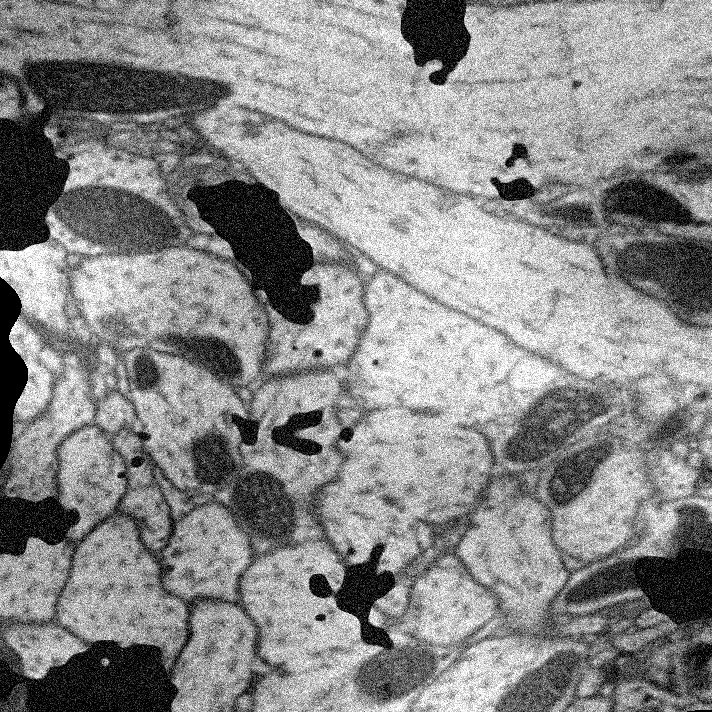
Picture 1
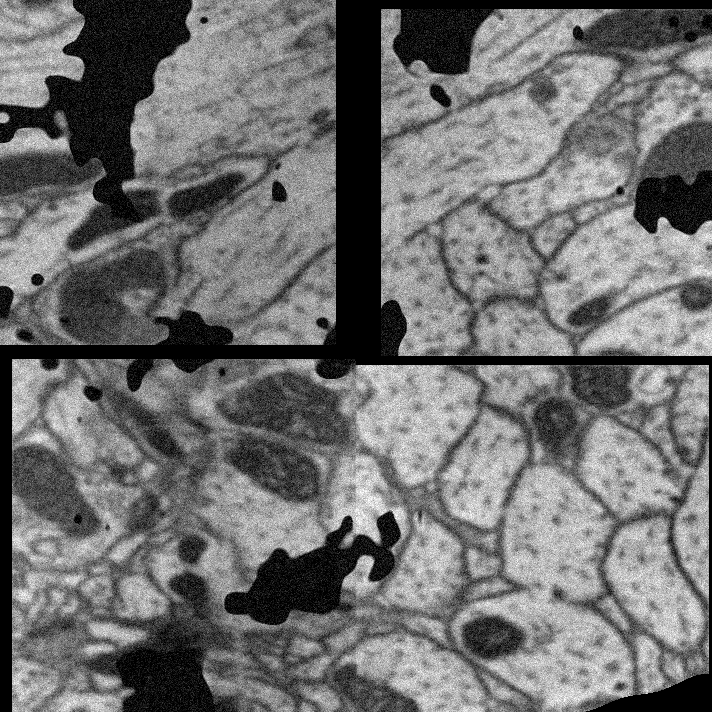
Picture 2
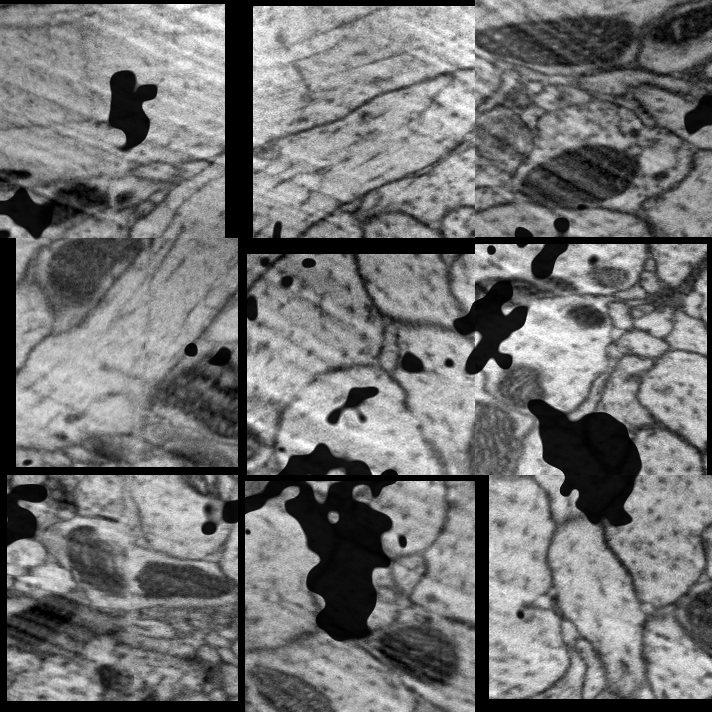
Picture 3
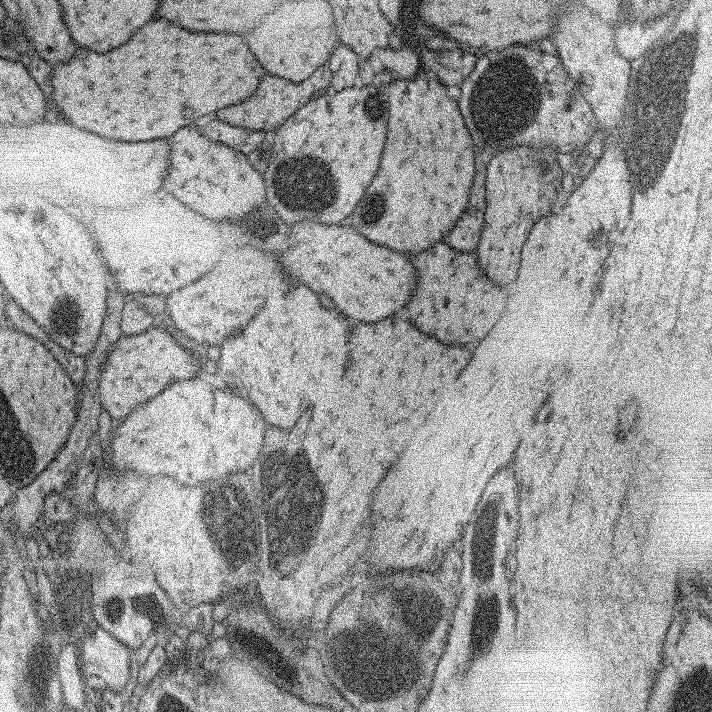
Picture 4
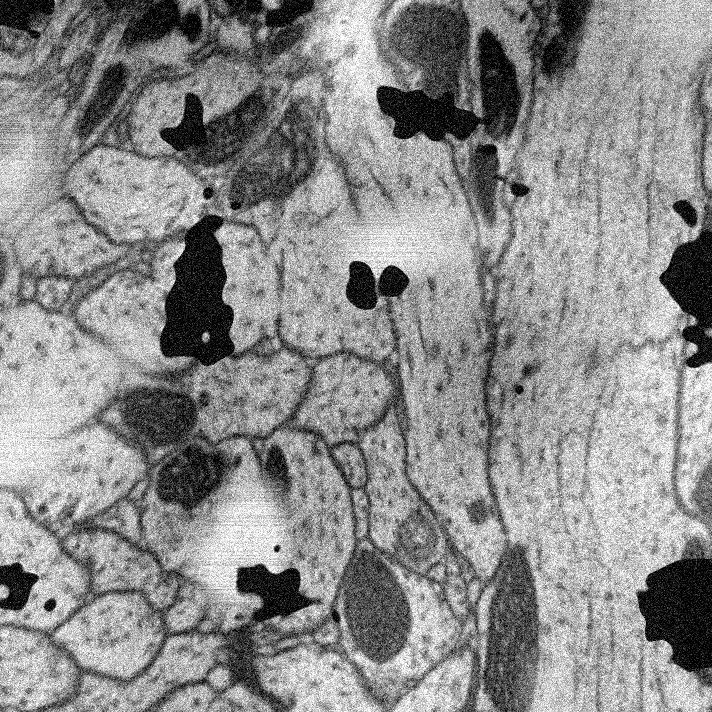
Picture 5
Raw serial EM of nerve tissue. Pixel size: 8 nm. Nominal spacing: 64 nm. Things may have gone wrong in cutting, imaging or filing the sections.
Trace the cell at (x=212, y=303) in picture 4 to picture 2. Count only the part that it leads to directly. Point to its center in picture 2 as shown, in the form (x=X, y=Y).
(x=489, y=460)

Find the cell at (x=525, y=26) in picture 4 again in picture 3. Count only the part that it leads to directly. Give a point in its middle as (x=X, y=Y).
(x=693, y=219)

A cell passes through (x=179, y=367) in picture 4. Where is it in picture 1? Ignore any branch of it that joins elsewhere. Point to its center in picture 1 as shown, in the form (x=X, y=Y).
(x=445, y=607)

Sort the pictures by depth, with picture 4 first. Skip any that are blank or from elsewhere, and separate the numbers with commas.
4, 2, 5, 1, 3

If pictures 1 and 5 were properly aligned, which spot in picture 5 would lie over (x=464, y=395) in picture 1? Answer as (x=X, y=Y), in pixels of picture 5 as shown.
(x=297, y=257)

